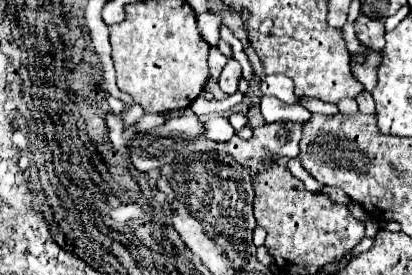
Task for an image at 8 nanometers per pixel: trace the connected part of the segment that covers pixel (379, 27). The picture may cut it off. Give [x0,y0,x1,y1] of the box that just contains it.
[355,16,385,52]

